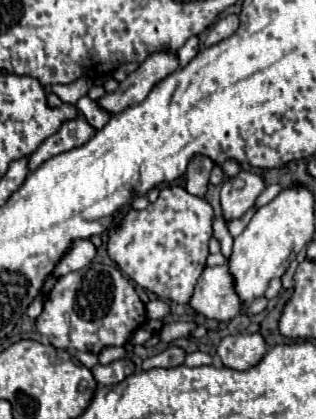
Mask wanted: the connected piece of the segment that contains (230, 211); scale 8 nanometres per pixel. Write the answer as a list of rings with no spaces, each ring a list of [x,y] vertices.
[[[241,170],[236,176],[242,178],[246,182],[246,186],[242,190],[236,190],[233,186],[233,178],[227,178],[222,185],[220,192],[220,206],[222,216],[228,220],[236,220],[242,218],[244,212],[254,206],[256,198],[260,196],[260,192],[264,190],[264,180],[258,174]]]

